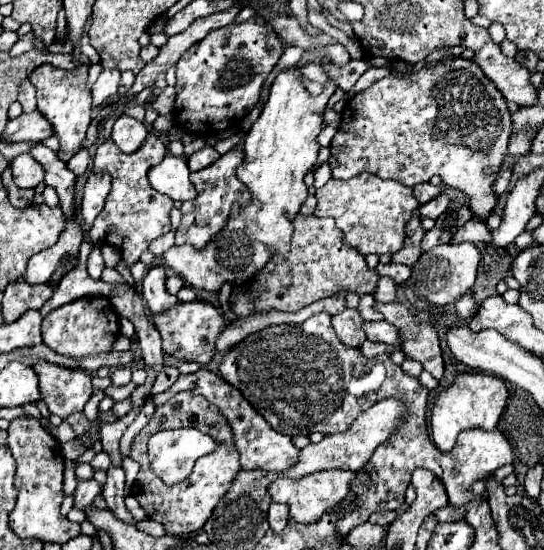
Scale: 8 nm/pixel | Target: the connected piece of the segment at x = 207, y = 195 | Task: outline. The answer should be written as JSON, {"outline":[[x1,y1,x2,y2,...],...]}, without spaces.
{"outline":[[231,150,223,154,217,162,213,162,213,166,207,166,205,170,191,174,191,182,197,190,197,198,181,206,183,218,175,232,175,244,191,244,195,248,205,246,209,238,213,238,213,234,217,234,217,230,221,230,221,226,225,226,225,222,229,220,231,204,249,202,249,190,245,190,245,184,241,184,235,176,235,168,241,164,241,160,243,160,243,152]]}

